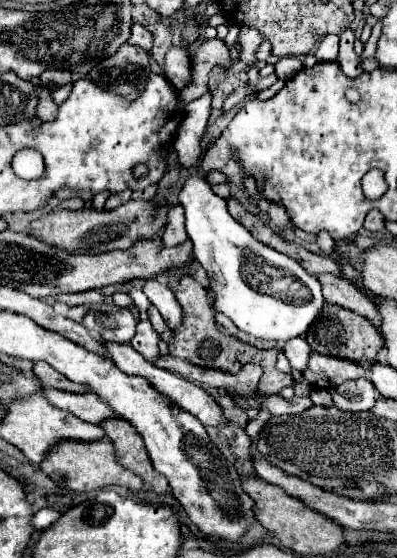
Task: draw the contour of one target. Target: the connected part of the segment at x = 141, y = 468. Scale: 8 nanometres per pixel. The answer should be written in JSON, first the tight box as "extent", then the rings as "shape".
{"extent":[102,418,170,494],"shape":[[[110,418],[110,420],[102,422],[102,428],[106,430],[106,436],[112,440],[116,454],[118,454],[118,462],[124,468],[138,474],[158,494],[162,494],[170,488],[166,478],[162,478],[162,474],[158,474],[154,470],[154,466],[146,454],[142,436],[130,426],[130,422],[126,422],[122,418]]]}

